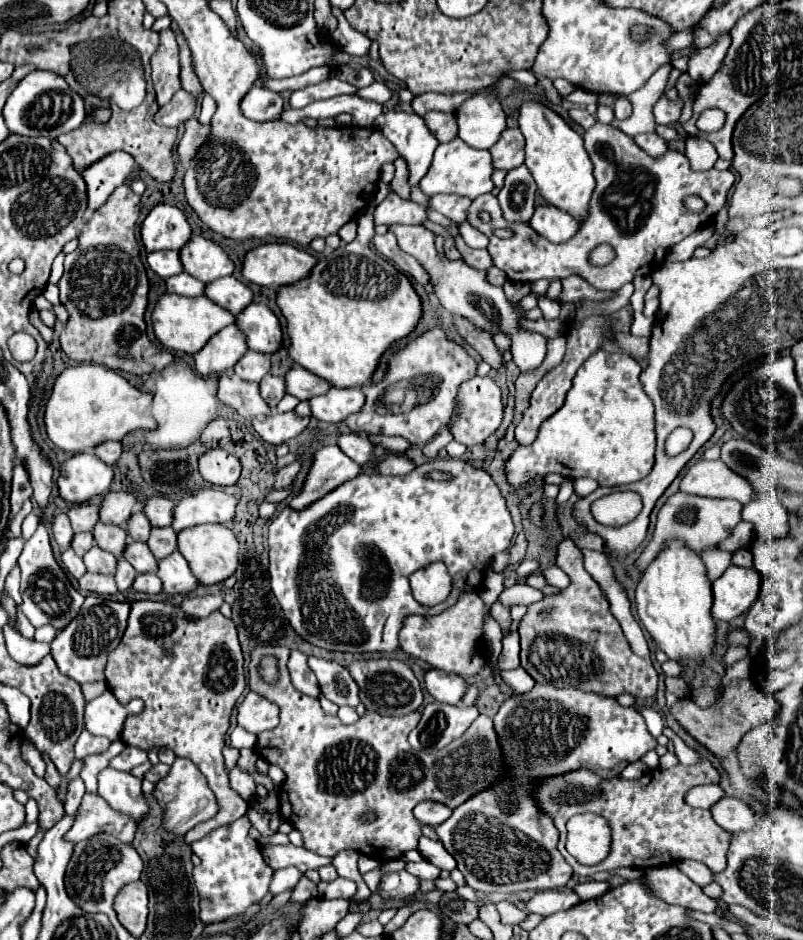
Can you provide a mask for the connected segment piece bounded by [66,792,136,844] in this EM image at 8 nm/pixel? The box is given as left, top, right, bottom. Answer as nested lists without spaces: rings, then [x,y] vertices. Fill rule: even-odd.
[[[86,792],[76,812],[74,826],[70,828],[70,832],[66,832],[66,840],[78,844],[104,830],[112,832],[124,842],[132,842],[136,824],[134,820],[130,820],[130,816],[114,812],[114,808],[110,808],[110,804],[106,804],[106,800],[102,800],[102,796],[98,796],[96,792]]]

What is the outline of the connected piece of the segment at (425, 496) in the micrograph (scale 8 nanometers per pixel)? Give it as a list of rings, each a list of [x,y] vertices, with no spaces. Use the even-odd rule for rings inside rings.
[[[456,458],[426,460],[418,468],[444,470],[450,472],[454,480],[434,482],[416,470],[406,476],[358,474],[304,510],[286,506],[278,518],[270,522],[270,588],[290,626],[312,646],[332,652],[392,654],[398,650],[398,632],[406,616],[436,616],[454,606],[462,592],[480,592],[484,572],[492,558],[512,546],[514,522],[500,488],[488,472]],[[318,562],[324,564],[328,572],[308,572],[308,568],[316,568]],[[434,562],[446,564],[454,588],[446,602],[426,608],[414,600],[408,576]]]

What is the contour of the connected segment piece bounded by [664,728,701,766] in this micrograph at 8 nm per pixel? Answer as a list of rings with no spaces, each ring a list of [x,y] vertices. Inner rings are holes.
[[[664,728],[664,736],[668,736],[668,738],[673,741],[675,754],[681,764],[689,766],[695,765],[701,761],[699,754],[689,748],[672,730]]]

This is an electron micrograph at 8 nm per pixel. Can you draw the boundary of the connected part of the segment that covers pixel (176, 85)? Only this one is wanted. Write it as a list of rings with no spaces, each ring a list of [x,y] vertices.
[[[169,28],[159,33],[160,45],[152,56],[152,82],[160,106],[168,104],[174,92],[180,90],[180,60],[178,42]]]

